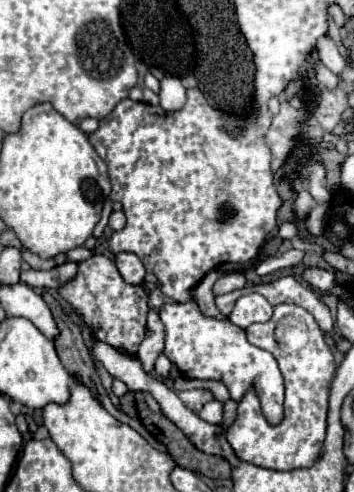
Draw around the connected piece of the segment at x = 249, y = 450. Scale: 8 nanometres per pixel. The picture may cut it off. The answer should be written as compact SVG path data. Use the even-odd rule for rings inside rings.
M276 305L274 315L268 323L254 323L246 329L248 341L252 345L258 345L260 349L270 351L276 361L280 363L280 371L284 375L284 385L286 385L286 401L284 401L284 421L276 427L272 427L262 411L260 403L254 391L248 391L244 399L238 405L238 417L236 421L228 427L226 437L236 451L236 455L252 465L266 467L266 469L276 469L276 471L290 471L298 467L312 467L322 451L322 443L326 437L326 411L328 411L328 391L336 373L336 361L330 351L330 347L324 341L324 333L316 325L314 317L298 307L298 305ZM294 315L306 321L308 325L308 343L304 349L298 349L296 353L284 353L284 349L276 343L274 339L274 327L276 321Z

